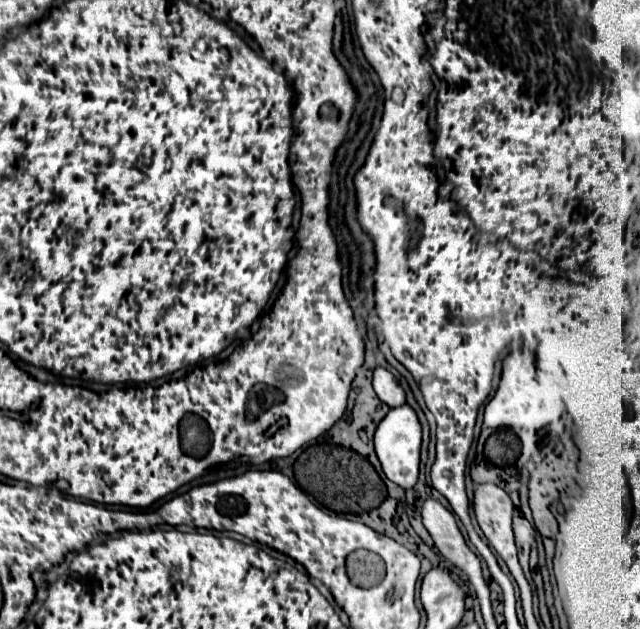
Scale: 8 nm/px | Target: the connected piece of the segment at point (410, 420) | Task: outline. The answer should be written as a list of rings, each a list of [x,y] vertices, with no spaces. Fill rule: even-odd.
[[[407,404],[399,406],[399,408],[391,408],[375,430],[375,452],[377,452],[377,458],[383,466],[385,476],[405,490],[413,488],[417,482],[419,448],[421,448],[421,424],[419,424],[413,408]]]

